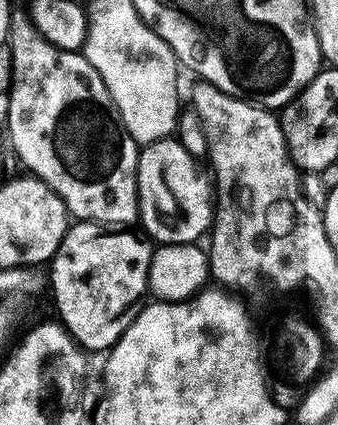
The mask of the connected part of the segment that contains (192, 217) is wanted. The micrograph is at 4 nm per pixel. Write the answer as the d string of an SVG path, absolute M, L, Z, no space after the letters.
M175 137L158 139L140 150L139 223L156 244L195 243L212 226L213 199L197 175L195 163L196 158Z

